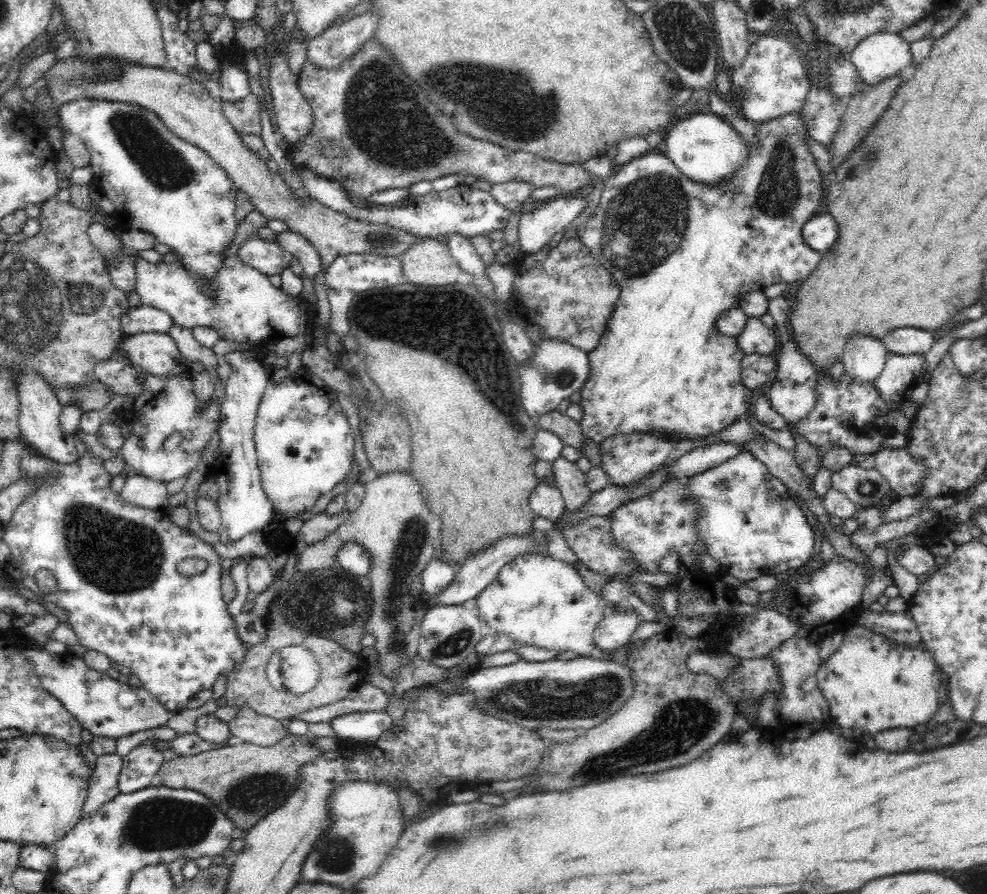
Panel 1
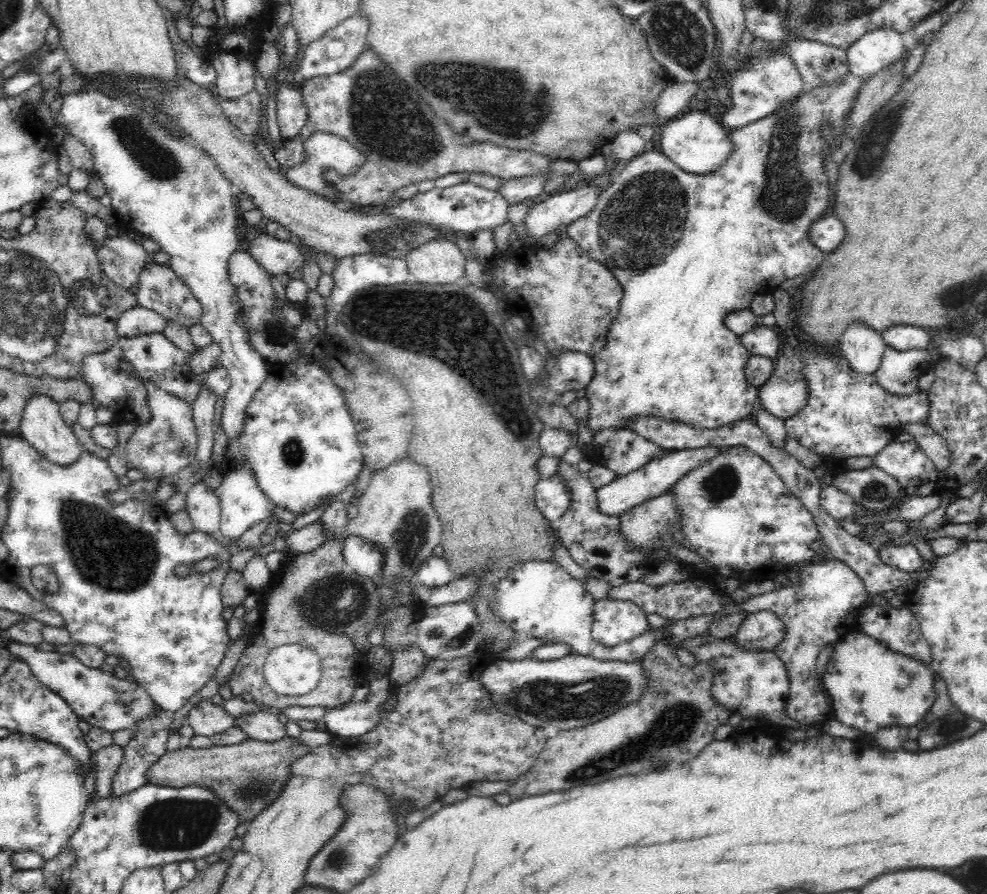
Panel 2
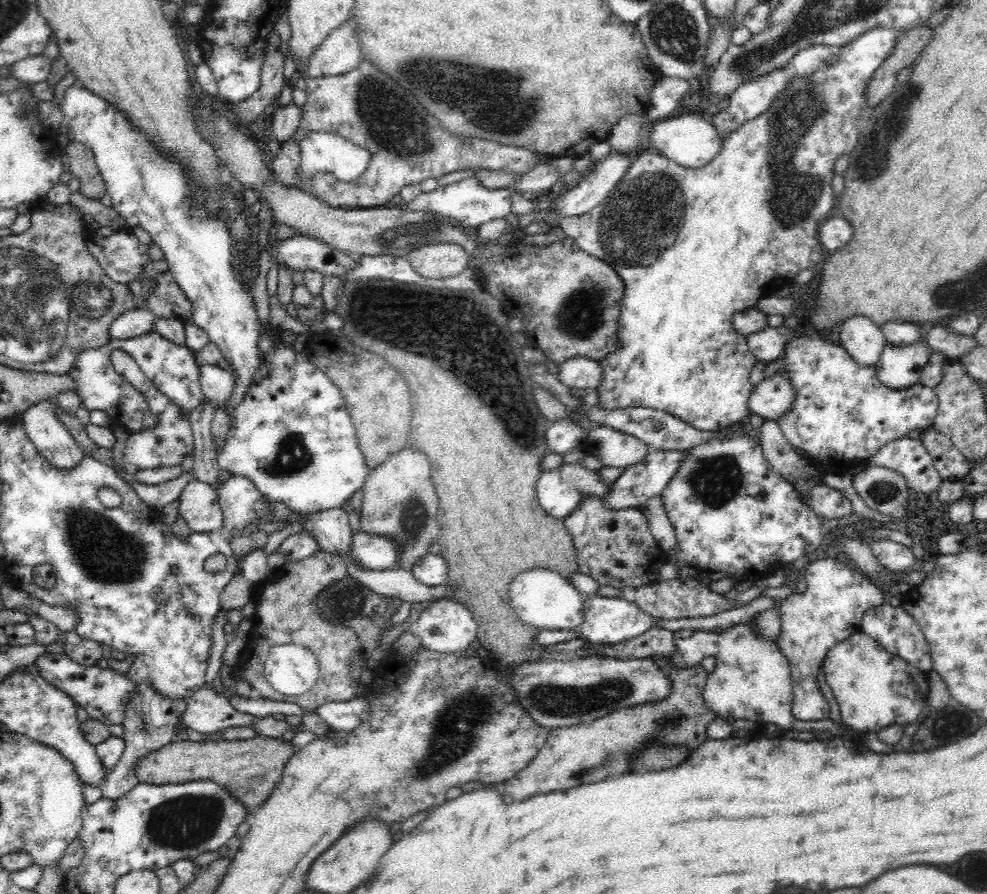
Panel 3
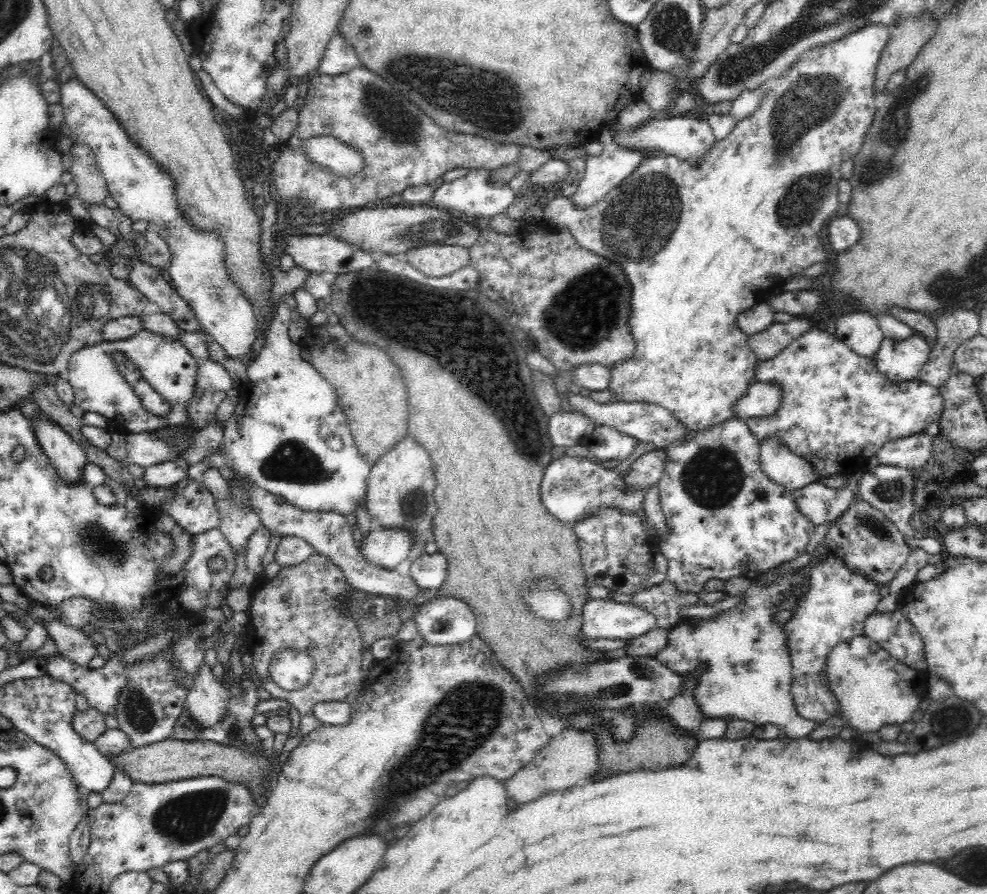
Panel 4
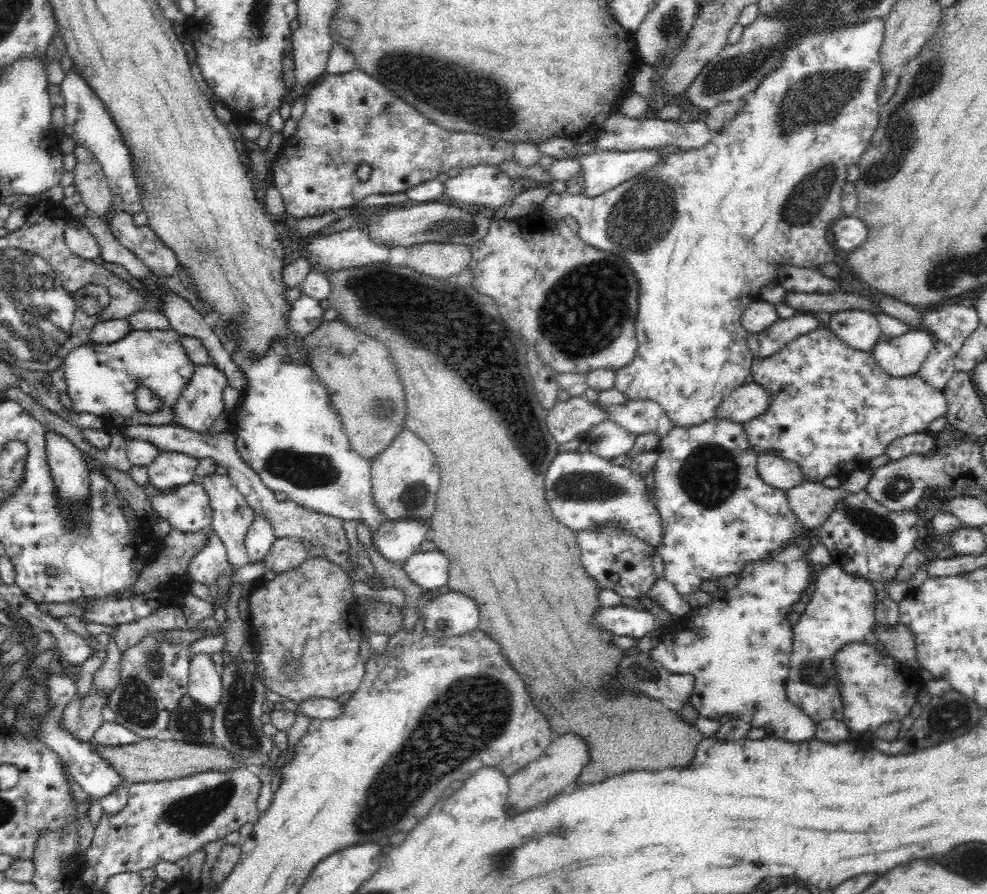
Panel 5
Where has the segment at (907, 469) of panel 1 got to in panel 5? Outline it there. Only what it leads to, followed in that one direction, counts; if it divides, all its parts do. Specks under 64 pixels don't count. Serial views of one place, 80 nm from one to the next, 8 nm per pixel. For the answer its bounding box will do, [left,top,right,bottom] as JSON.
[884,431,934,462]

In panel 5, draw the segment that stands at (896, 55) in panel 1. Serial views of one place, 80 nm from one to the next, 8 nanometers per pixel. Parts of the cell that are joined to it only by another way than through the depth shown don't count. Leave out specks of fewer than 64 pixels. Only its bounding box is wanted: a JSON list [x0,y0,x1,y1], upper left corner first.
[540,18,885,428]

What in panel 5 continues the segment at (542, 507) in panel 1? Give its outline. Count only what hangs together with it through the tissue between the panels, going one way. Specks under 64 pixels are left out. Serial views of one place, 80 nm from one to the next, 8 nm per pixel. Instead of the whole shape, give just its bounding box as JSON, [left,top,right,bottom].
[544,451,662,548]

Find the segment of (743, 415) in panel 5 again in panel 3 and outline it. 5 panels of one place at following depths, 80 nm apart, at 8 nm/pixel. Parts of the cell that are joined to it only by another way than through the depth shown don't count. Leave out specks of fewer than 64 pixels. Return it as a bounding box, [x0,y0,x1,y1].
[749,366,797,420]

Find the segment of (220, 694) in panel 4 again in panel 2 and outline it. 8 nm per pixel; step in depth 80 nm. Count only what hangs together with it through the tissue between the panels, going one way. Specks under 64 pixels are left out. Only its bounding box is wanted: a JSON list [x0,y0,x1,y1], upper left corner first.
[188,699,235,738]

